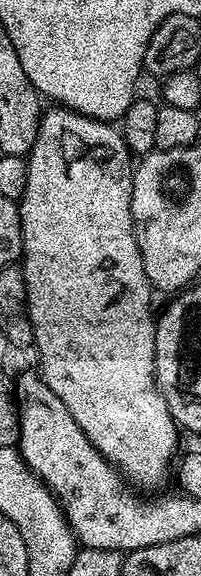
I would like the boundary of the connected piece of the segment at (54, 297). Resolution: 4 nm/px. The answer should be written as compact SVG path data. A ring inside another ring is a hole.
M51 107L48 113L46 110L39 118L37 139L33 143L30 153L27 154L25 162L27 182L24 193L17 204L21 215L21 235L23 236L21 268L25 275L29 315L35 332L33 349L34 352L39 352L38 372L49 387L49 391L53 391L53 395L57 395L57 399L61 399L61 403L65 403L65 407L69 407L69 415L73 415L73 419L77 419L77 427L81 427L81 431L85 431L89 443L93 443L93 447L97 447L99 454L111 465L116 466L120 474L132 486L143 491L155 491L147 489L155 489L158 485L166 483L167 472L170 469L172 472L173 462L180 452L179 436L181 436L181 430L175 424L173 415L161 395L159 384L155 382L155 323L157 317L154 312L151 314L151 296L153 296L151 280L143 270L141 251L135 238L135 221L131 217L133 154L127 149L122 132L114 124L74 113L71 109Z

